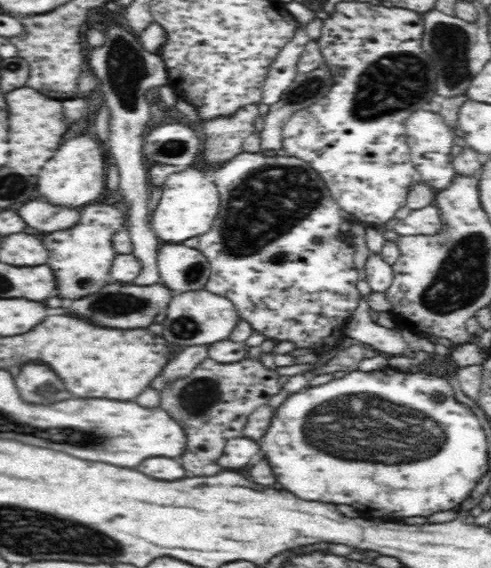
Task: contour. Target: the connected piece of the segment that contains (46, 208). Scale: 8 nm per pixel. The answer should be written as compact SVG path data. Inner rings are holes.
M30 201L18 209L18 215L24 219L24 223L40 233L54 233L60 229L68 229L74 223L78 223L78 213L72 209L52 207L50 203L42 201Z

